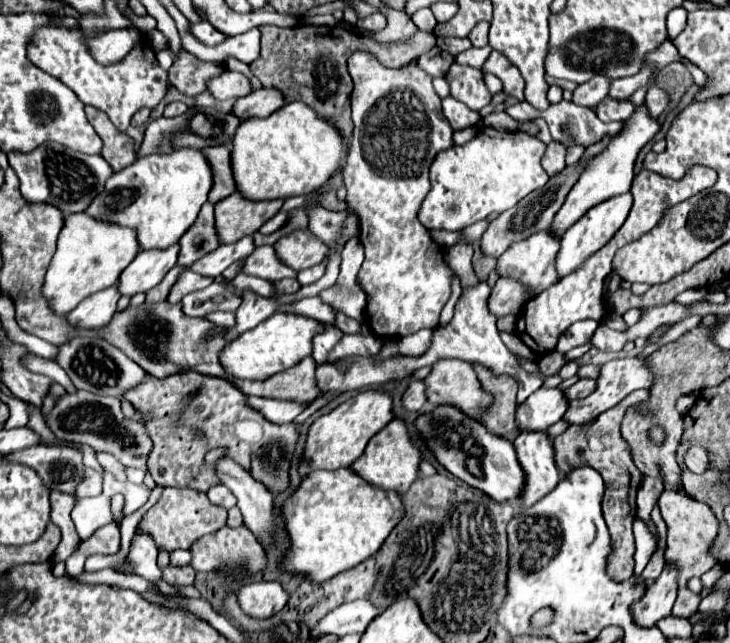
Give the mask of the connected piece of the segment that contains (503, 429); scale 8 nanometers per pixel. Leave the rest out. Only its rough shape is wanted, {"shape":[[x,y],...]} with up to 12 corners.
{"shape":[[473,365],[483,389],[493,395],[483,417],[487,429],[517,437],[517,381]]}

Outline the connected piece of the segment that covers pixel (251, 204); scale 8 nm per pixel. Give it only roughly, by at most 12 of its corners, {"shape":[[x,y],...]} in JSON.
{"shape":[[233,193],[215,205],[221,243],[253,235],[283,199],[245,201]]}

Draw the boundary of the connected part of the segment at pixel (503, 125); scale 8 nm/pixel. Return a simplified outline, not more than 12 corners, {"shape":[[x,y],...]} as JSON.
{"shape":[[506,112],[485,117],[498,131],[519,131],[518,121]]}

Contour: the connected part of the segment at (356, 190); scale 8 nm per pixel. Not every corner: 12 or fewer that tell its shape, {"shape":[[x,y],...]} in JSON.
{"shape":[[349,59],[343,165],[377,337],[433,329],[453,271],[419,223],[453,147],[417,65]]}

